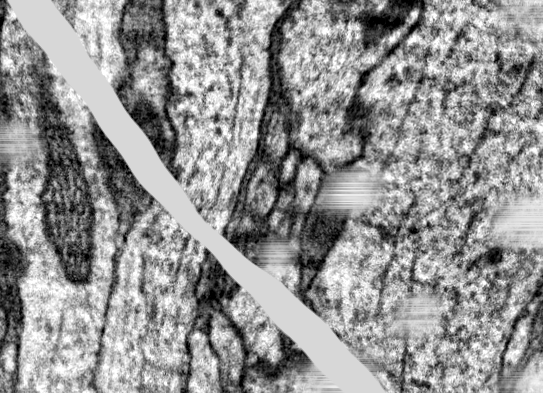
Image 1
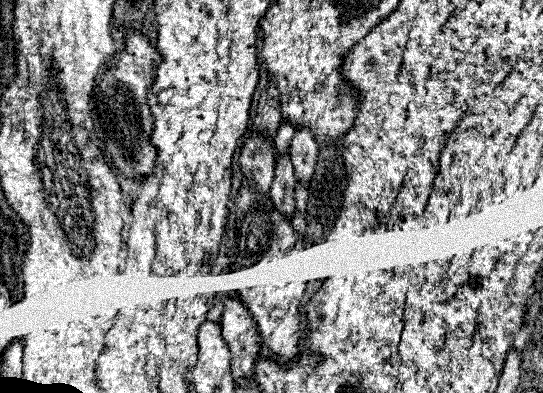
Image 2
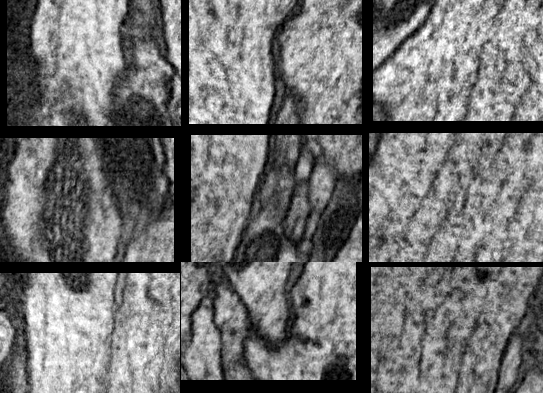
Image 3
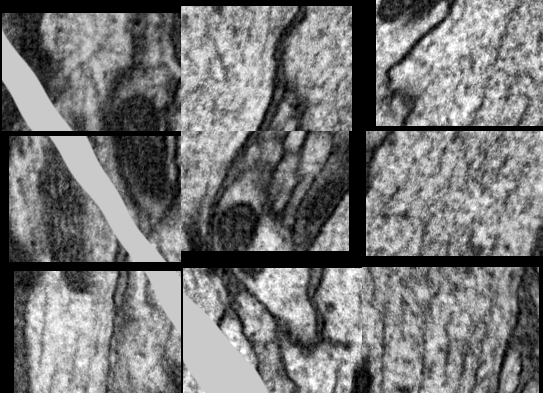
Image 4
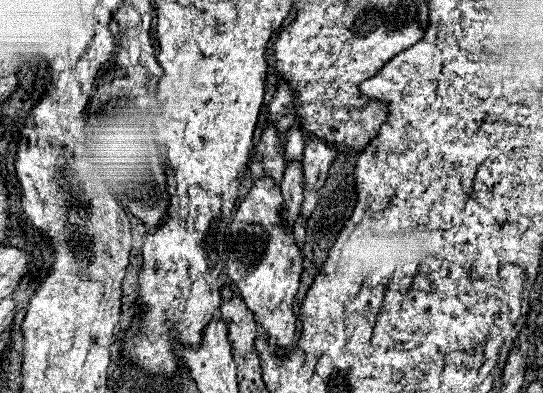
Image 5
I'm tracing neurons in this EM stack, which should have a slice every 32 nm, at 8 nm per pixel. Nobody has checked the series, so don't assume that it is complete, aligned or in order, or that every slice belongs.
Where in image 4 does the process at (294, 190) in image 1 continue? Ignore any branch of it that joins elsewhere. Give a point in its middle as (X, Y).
(314, 156)

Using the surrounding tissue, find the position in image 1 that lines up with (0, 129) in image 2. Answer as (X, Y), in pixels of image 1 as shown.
(8, 167)

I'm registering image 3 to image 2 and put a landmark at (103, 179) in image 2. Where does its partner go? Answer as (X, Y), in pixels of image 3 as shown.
(107, 210)

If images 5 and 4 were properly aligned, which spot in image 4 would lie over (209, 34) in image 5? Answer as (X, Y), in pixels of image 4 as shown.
(226, 30)

